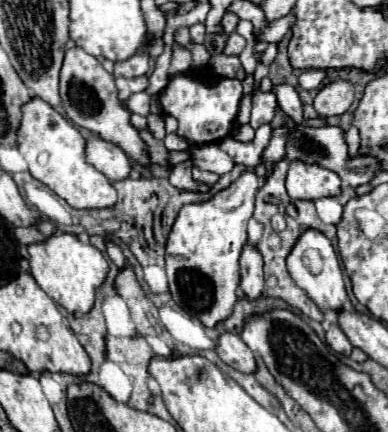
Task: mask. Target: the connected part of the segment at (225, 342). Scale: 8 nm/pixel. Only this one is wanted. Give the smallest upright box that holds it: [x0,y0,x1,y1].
[216,333,256,375]

